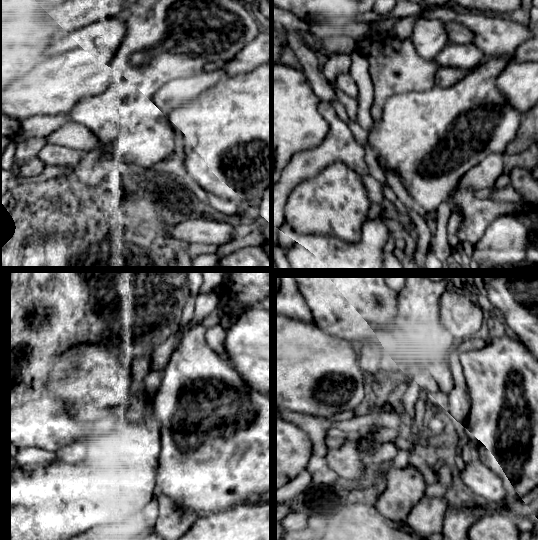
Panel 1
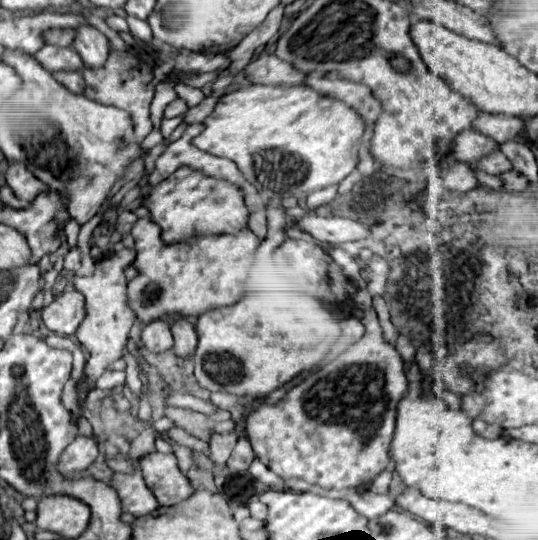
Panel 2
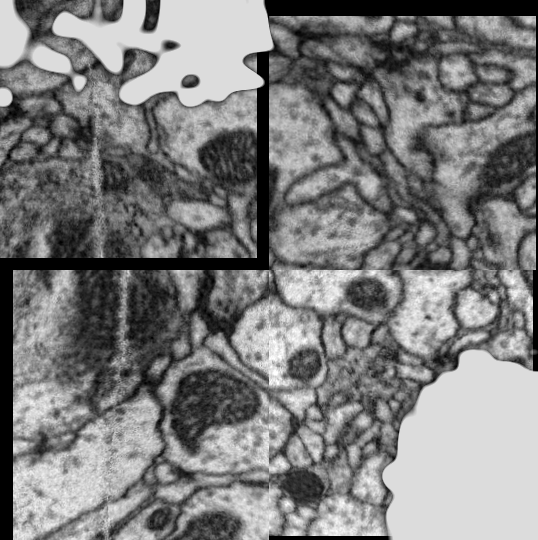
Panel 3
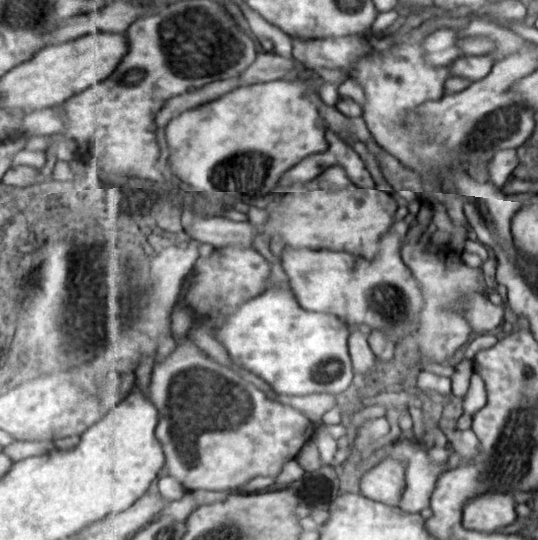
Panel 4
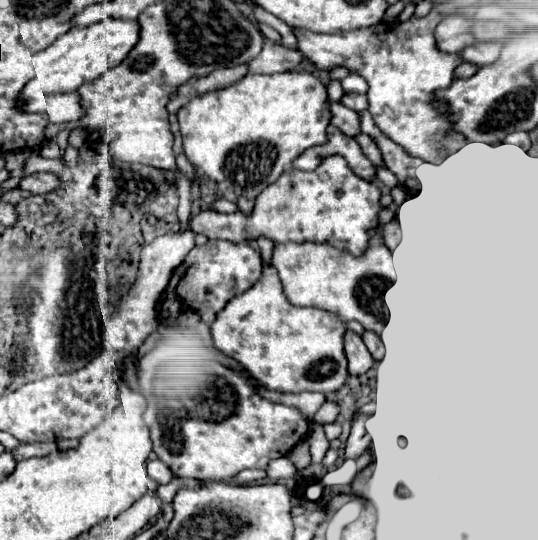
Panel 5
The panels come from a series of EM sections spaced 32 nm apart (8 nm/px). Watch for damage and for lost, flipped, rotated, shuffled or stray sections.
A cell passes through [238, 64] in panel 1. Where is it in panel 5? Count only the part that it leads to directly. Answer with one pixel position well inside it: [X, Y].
[276, 59]

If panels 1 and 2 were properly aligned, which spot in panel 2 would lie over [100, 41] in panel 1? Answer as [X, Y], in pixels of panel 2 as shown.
[438, 47]

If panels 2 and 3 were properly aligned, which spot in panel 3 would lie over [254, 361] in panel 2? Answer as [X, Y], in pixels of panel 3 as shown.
[278, 360]

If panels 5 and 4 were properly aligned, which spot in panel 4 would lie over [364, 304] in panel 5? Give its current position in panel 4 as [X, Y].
[373, 309]

